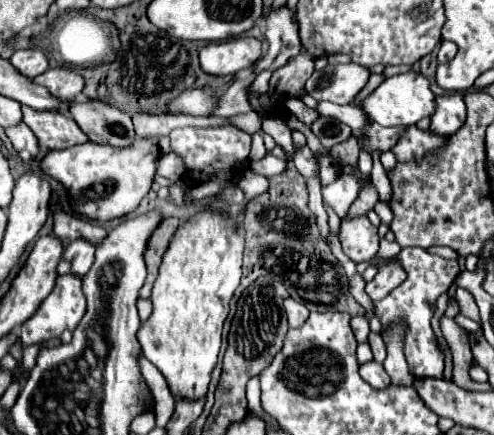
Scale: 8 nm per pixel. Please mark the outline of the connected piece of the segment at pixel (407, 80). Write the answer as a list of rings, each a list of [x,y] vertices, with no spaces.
[[[410,71],[404,75],[388,77],[374,93],[370,93],[362,103],[362,111],[380,125],[414,125],[422,117],[434,113],[434,93],[430,91],[430,83],[422,73]]]

